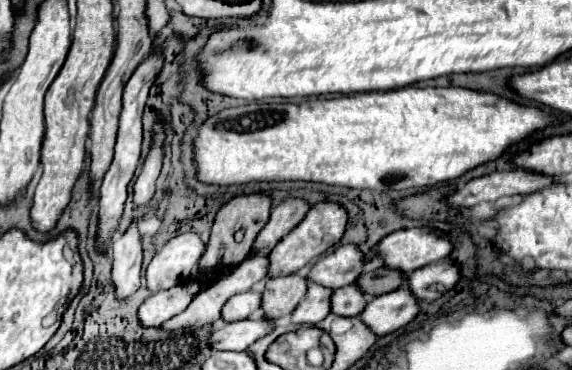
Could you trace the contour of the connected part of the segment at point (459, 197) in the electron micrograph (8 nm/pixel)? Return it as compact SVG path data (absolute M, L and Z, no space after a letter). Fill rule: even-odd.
M512 170L512 172L494 172L470 180L462 190L454 192L448 202L452 206L476 206L480 202L494 202L502 196L512 194L532 194L552 186L554 180L546 174L530 170Z

